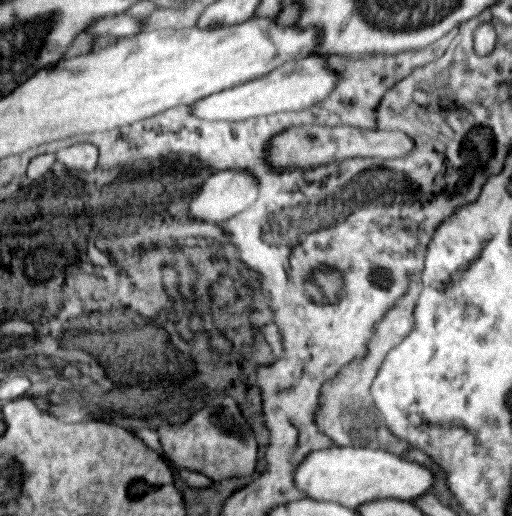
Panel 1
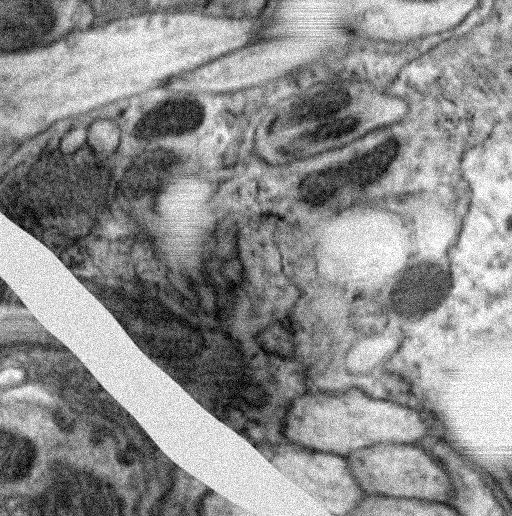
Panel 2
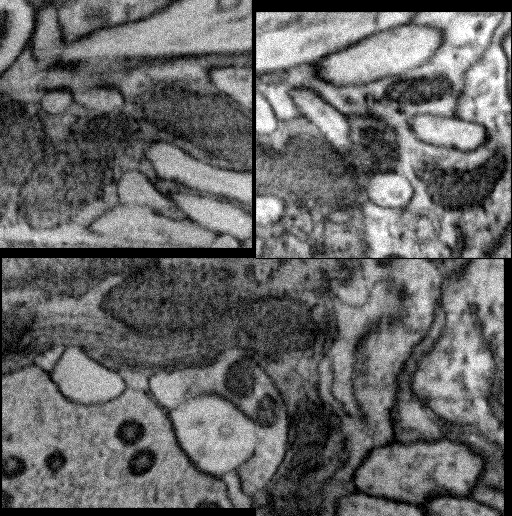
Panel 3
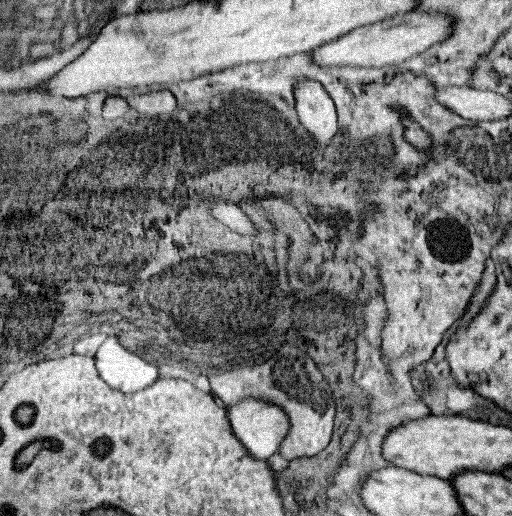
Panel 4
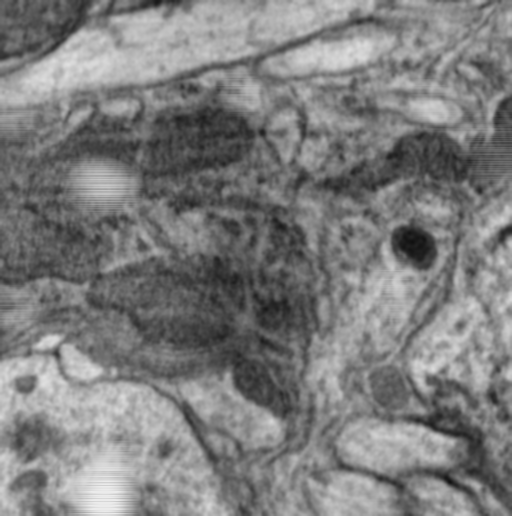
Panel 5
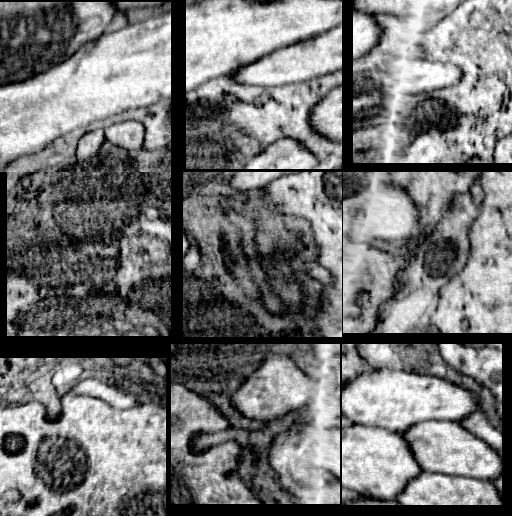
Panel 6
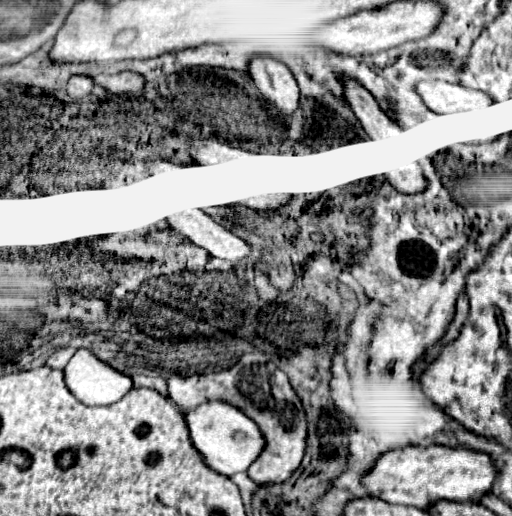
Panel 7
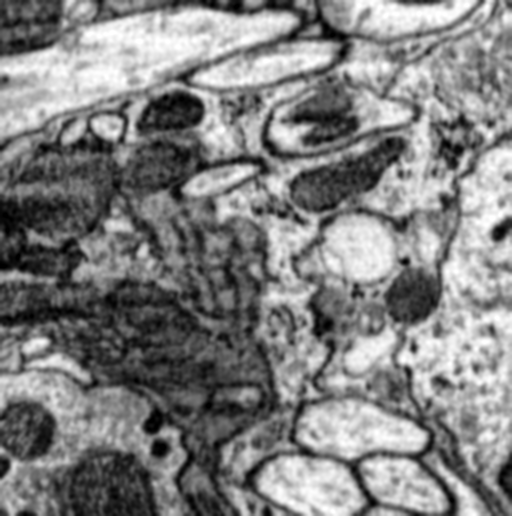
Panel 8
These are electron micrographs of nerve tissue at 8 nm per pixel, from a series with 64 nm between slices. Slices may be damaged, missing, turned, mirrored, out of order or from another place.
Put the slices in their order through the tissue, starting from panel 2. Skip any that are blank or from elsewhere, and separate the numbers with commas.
2, 8, 6, 1, 5, 4, 7, 3

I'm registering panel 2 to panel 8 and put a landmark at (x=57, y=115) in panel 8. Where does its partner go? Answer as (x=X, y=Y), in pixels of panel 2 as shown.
(x=60, y=117)

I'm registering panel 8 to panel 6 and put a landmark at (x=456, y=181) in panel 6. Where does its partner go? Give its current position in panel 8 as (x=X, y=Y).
(x=431, y=222)

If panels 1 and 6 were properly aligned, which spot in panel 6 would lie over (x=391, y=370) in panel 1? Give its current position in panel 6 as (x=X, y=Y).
(x=455, y=297)

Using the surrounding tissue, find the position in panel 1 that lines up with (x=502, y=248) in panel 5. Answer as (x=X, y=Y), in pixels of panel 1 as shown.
(x=469, y=278)

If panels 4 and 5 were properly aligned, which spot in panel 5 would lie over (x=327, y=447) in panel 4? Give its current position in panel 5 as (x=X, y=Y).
(x=286, y=450)

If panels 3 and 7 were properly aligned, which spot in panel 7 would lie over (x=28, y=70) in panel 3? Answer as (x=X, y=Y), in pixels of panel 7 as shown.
(x=56, y=49)

